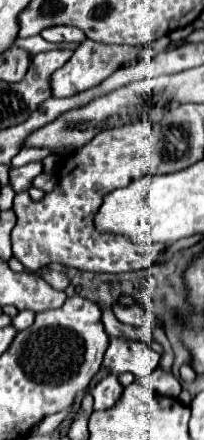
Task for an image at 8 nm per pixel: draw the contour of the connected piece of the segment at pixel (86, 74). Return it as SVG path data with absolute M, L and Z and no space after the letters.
M85 39L73 53L73 57L51 75L51 97L71 97L81 91L87 91L91 87L97 87L101 81L105 81L113 71L121 67L131 67L139 63L145 57L145 53L139 47L129 45L105 45L105 43L93 43Z

